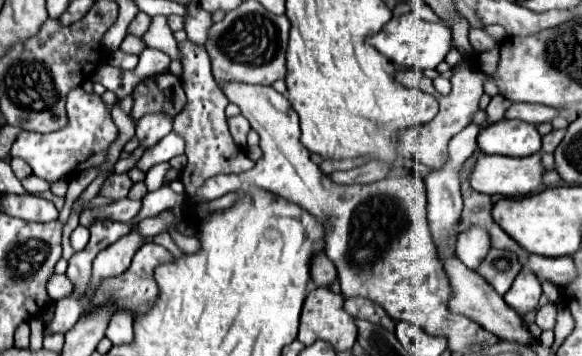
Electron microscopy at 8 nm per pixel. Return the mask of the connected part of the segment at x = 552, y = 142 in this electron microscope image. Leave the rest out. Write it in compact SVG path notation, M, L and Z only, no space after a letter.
M559 129L559 131L551 131L549 135L545 135L545 137L543 137L543 149L541 149L541 151L545 151L545 153L553 153L553 151L557 149L557 145L561 143L563 135L565 135L563 129Z

